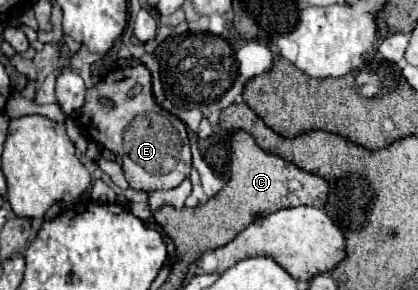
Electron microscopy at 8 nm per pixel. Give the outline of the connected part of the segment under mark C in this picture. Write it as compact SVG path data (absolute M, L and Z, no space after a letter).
M235 130L231 136L231 180L227 186L201 206L181 210L173 206L161 206L153 218L175 242L179 266L189 266L203 252L231 242L245 226L263 214L301 204L323 208L327 202L327 192L329 184L321 176L299 170L295 164L261 150L247 132Z

